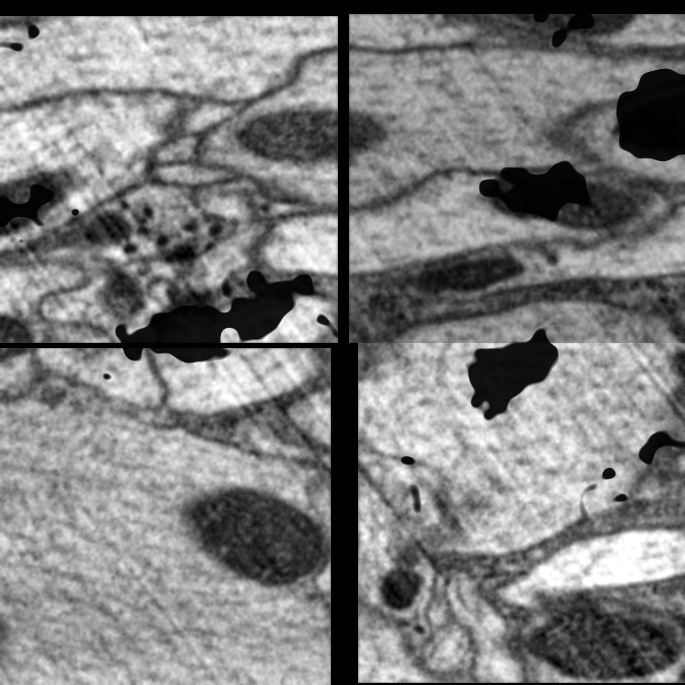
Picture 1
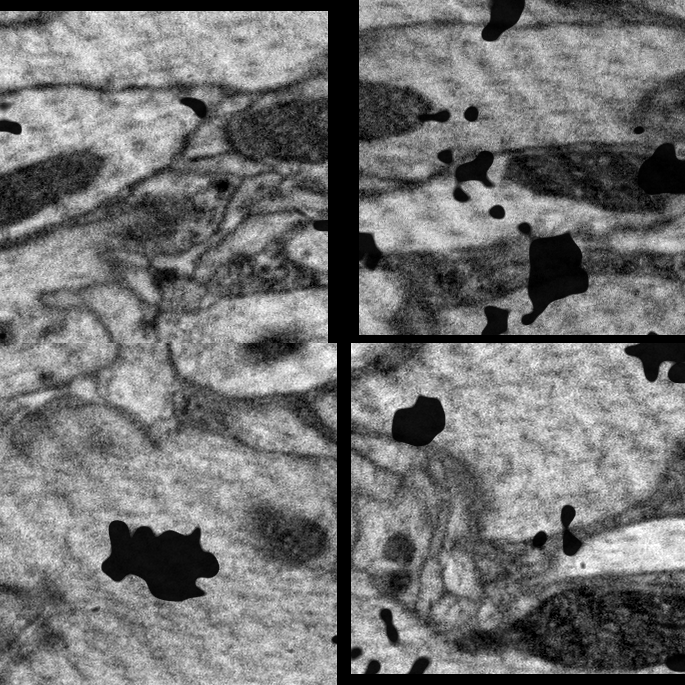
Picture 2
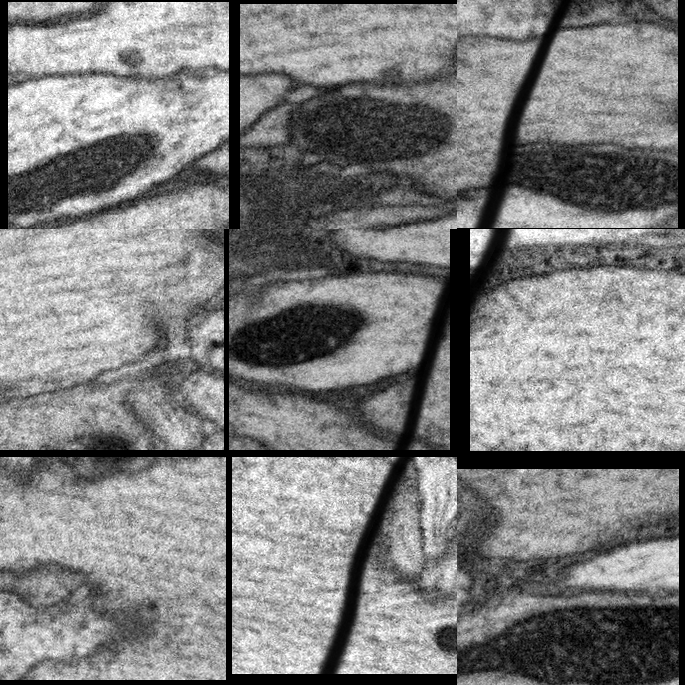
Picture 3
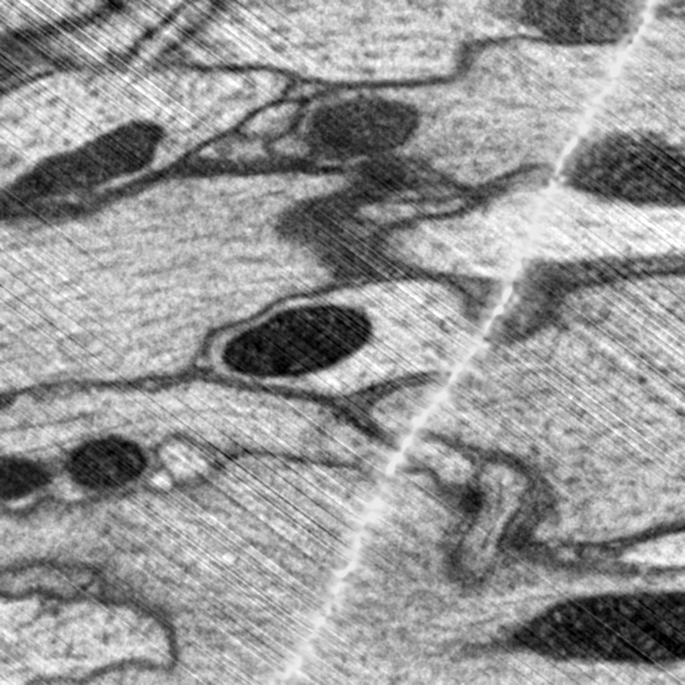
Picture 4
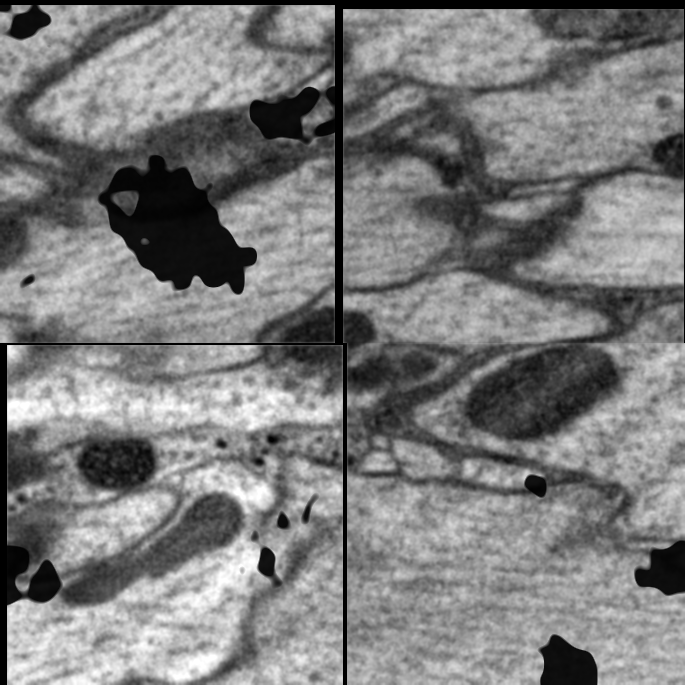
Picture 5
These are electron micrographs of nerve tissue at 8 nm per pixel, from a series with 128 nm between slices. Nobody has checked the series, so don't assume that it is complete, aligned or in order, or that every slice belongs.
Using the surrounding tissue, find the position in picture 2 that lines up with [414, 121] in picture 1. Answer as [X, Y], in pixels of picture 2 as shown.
[424, 99]

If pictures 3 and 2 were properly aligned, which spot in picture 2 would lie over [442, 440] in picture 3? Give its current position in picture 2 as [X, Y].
[475, 442]

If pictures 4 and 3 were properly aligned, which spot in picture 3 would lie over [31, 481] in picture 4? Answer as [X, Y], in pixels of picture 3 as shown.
[38, 472]

